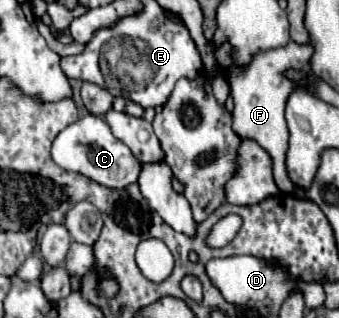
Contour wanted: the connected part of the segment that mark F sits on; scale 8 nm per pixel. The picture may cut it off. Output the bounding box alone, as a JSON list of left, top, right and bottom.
[215,41,319,193]

